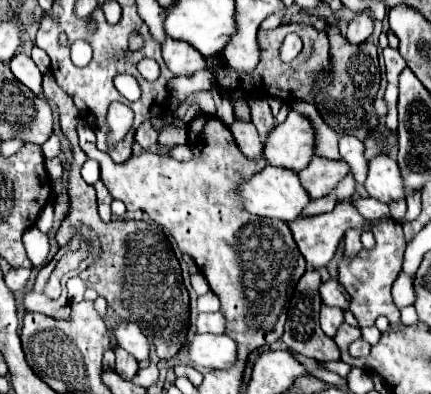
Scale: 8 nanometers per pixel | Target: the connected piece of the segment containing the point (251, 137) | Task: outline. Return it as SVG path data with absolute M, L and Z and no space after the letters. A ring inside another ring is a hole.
M234 122L232 126L232 134L234 140L240 148L240 152L244 156L250 156L250 160L260 160L262 158L262 150L264 150L264 142L260 140L254 124L246 124L246 122Z

